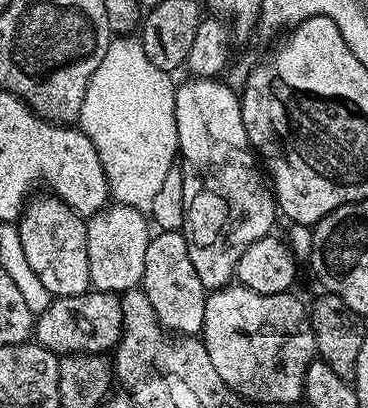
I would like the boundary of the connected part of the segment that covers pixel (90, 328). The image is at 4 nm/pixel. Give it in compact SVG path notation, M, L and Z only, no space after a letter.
M94 289L88 290L86 295L77 297L55 297L45 310L38 312L33 323L34 342L40 343L46 351L54 355L97 355L100 354L99 343L114 345L119 342L123 333L123 304L120 296L113 292L101 292Z

